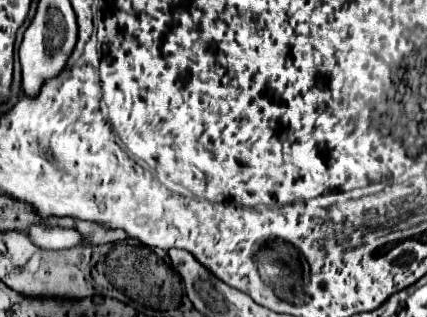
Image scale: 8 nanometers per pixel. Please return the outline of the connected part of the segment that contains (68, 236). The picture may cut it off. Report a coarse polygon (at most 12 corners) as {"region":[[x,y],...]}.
{"region":[[32,225],[28,237],[42,249],[68,249],[82,243],[74,229]]}

